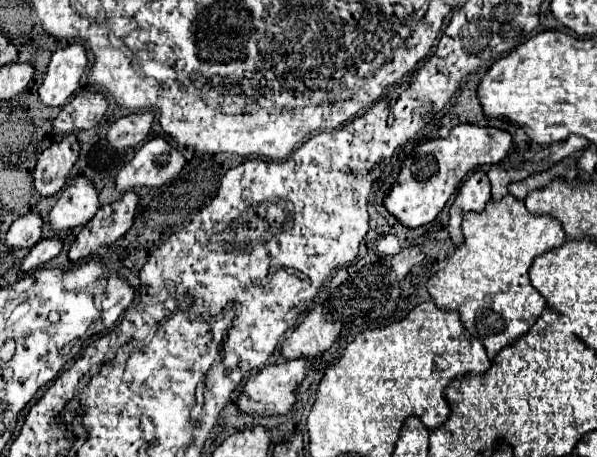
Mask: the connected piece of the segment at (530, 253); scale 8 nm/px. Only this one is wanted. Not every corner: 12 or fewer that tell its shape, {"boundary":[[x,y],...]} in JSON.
{"boundary":[[507,193],[463,221],[427,289],[493,359],[545,307],[555,217]]}

